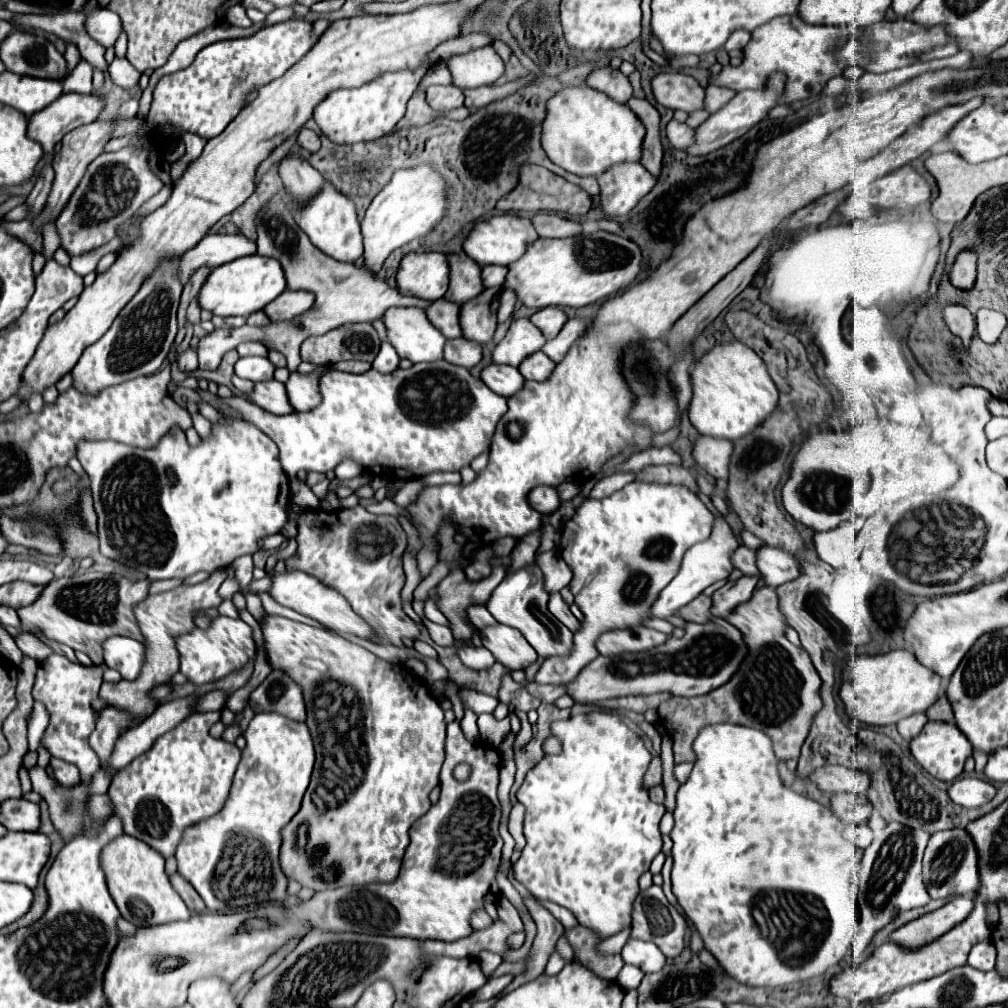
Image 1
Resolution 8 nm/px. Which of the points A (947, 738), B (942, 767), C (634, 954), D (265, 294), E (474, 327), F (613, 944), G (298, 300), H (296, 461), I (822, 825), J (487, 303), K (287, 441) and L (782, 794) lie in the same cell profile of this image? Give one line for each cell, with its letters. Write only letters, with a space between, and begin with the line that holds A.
A B
C
D
E J
F
G
H K
I L

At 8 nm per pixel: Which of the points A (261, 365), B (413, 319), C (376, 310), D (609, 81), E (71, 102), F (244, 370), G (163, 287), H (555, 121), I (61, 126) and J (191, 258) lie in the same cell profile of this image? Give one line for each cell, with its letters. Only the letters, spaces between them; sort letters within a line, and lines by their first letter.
A F
B
C
D
E I
G
H
J

